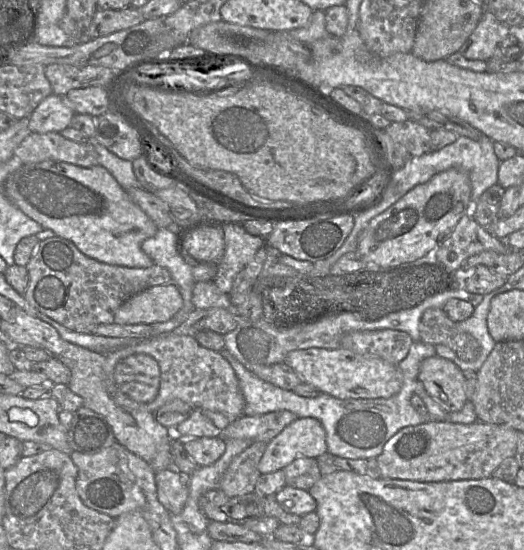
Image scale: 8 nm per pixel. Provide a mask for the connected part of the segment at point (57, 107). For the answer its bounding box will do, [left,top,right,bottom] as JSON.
[29,93,74,133]

